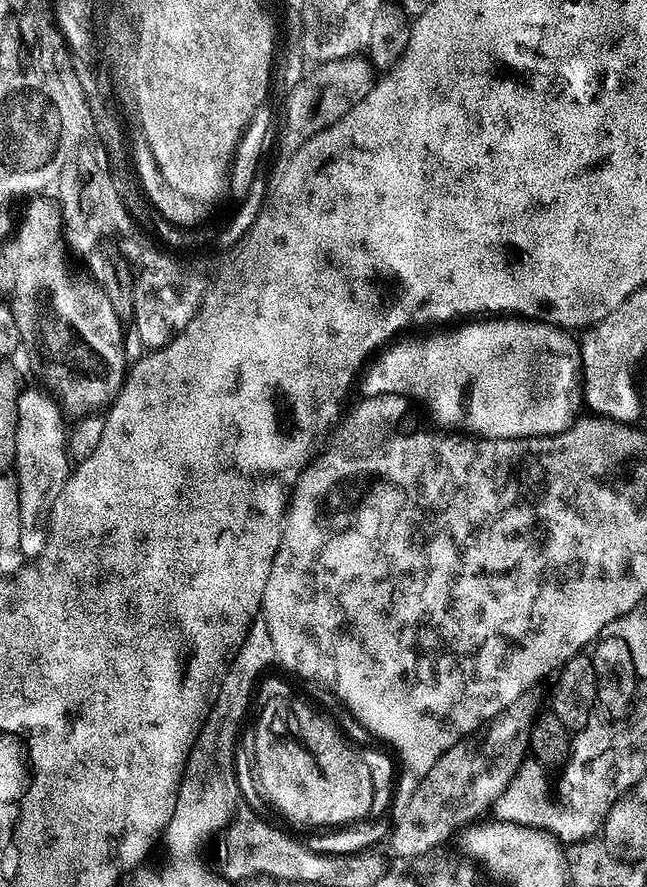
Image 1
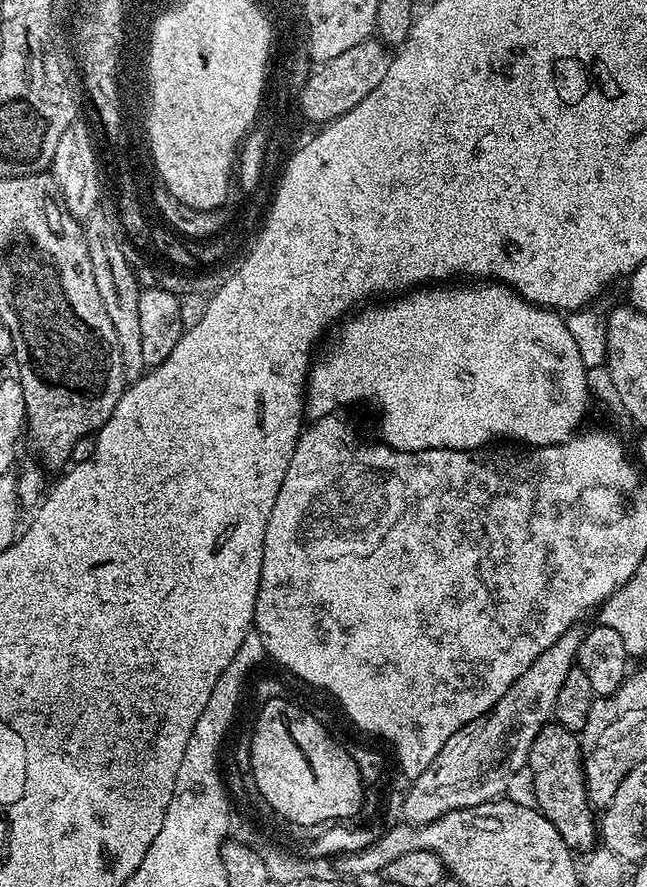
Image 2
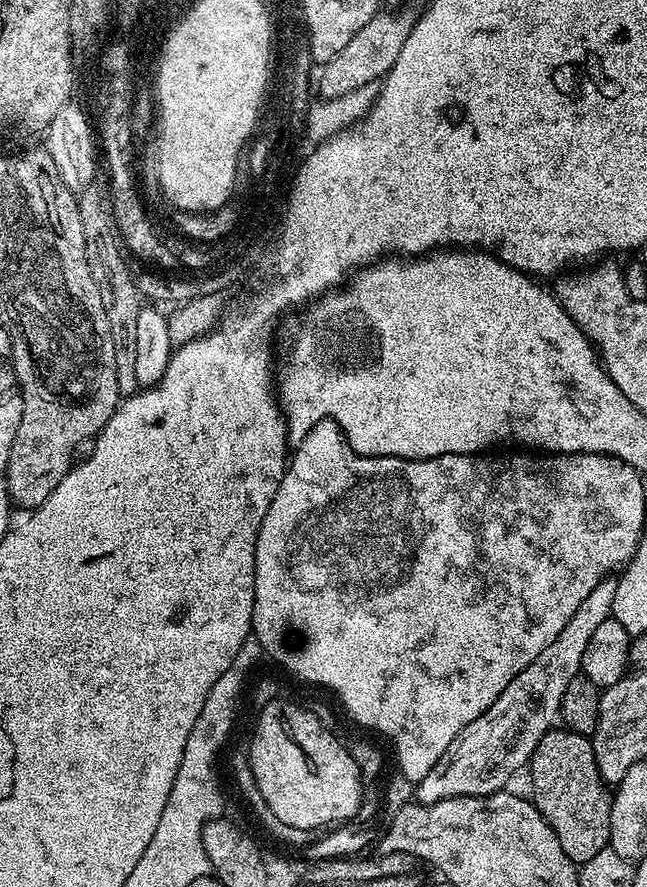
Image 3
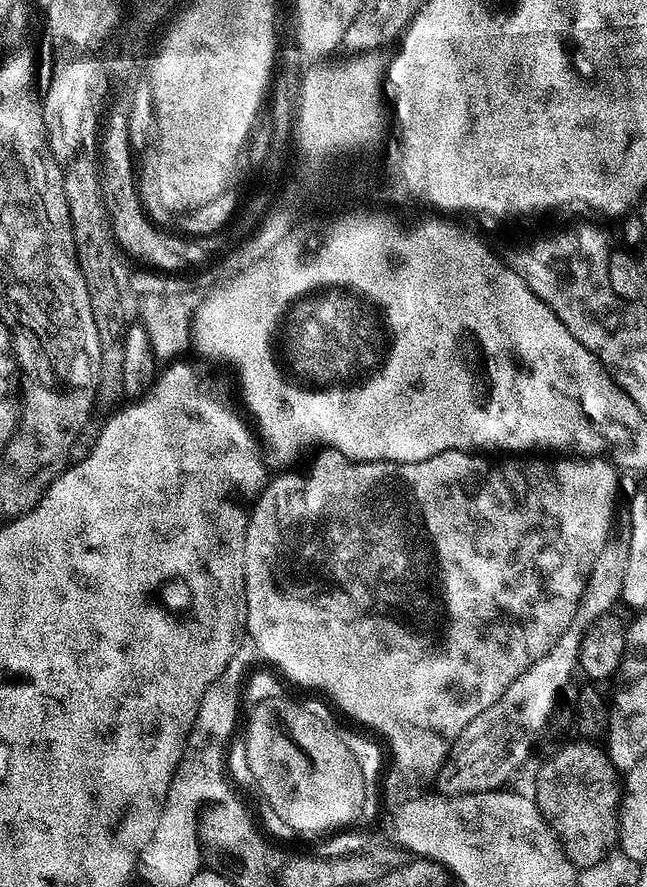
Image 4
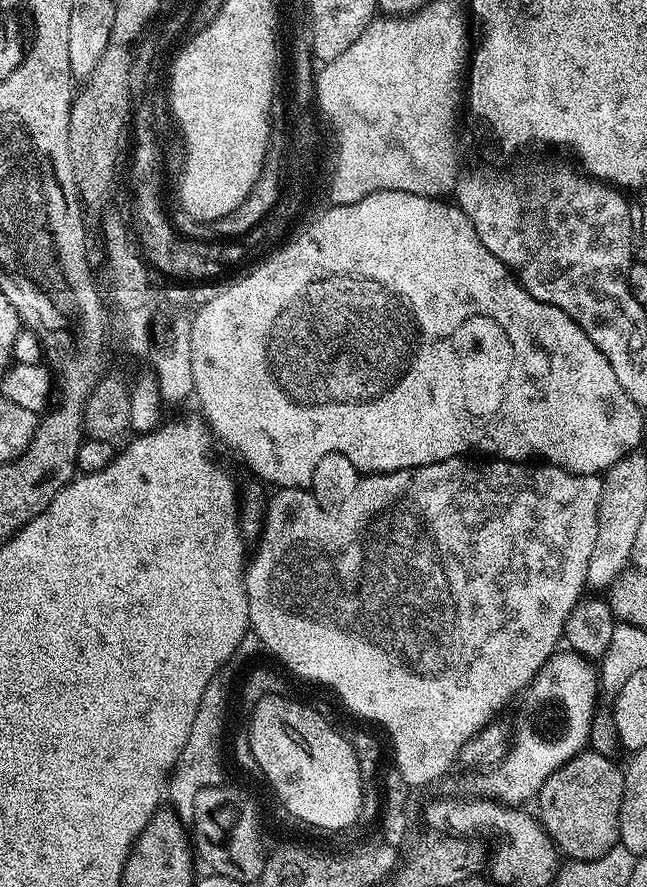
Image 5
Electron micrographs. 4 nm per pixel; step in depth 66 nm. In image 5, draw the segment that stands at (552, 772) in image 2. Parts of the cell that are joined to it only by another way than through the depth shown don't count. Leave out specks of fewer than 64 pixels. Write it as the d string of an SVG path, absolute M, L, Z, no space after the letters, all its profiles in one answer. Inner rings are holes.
M585 750L579 752L574 758L570 758L570 762L564 763L554 772L550 774L546 782L542 784L542 788L539 790L539 794L534 802L536 809L537 817L540 823L543 825L545 830L547 830L549 836L552 838L555 847L564 855L568 856L567 859L578 860L578 861L594 861L600 857L604 857L612 848L617 847L620 839L620 808L622 794L624 793L625 782L624 782L624 771L621 768L621 765L617 765L616 760L611 756L603 756L600 753L593 752L591 750Z

